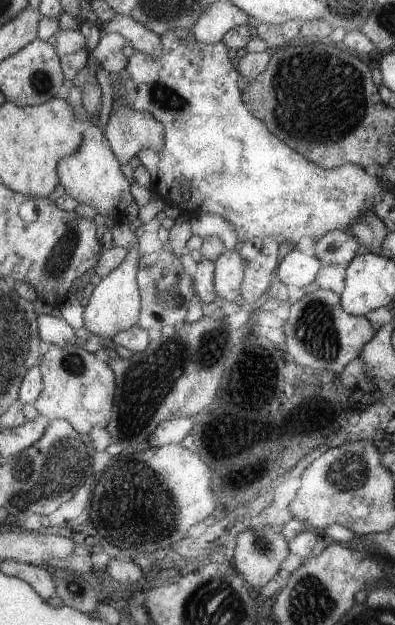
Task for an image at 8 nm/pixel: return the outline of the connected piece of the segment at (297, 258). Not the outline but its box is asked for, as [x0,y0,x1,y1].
[276,247,321,288]

